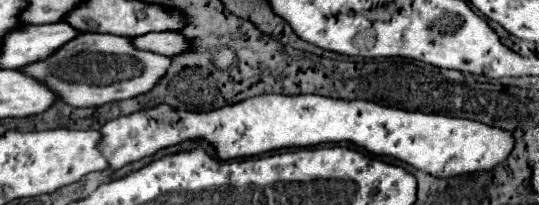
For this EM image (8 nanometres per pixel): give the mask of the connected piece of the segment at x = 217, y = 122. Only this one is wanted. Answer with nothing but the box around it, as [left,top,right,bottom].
[98,94,514,178]

